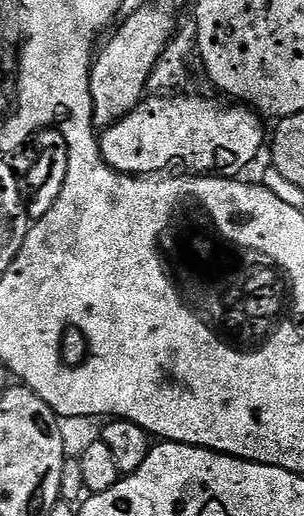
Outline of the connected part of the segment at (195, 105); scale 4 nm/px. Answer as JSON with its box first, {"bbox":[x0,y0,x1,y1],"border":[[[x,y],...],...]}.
{"bbox":[98,94,268,178],"border":[[[150,94],[147,95],[141,102],[139,102],[130,113],[124,118],[120,118],[120,122],[116,122],[111,128],[105,129],[101,133],[98,141],[98,149],[102,152],[104,162],[108,166],[112,166],[112,170],[117,172],[125,172],[132,176],[154,176],[155,174],[165,173],[173,164],[187,164],[187,169],[193,170],[198,174],[217,174],[220,176],[229,176],[231,178],[238,178],[243,175],[242,171],[253,162],[258,156],[258,151],[262,148],[262,143],[267,143],[268,132],[262,129],[264,124],[263,117],[259,116],[257,112],[251,110],[246,106],[230,106],[234,108],[225,108],[222,104],[217,104],[214,100],[205,100],[202,96],[170,96],[174,94]]]}

